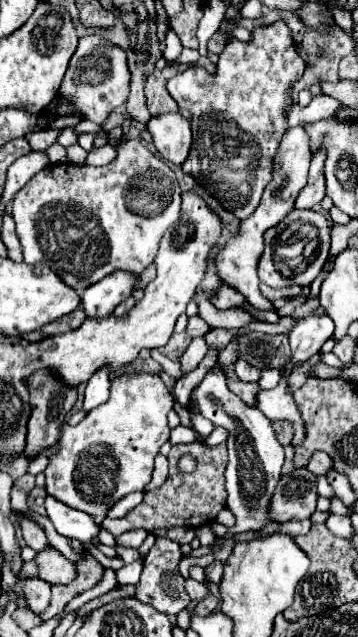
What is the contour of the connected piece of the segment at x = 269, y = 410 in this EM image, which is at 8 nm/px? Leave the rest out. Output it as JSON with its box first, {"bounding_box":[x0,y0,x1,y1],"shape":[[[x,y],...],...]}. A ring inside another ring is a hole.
{"bounding_box":[258,377,304,447],"shape":[[[284,377],[280,379],[280,383],[274,389],[268,389],[268,391],[262,389],[258,393],[258,409],[270,421],[276,421],[276,419],[288,419],[288,421],[292,421],[292,425],[296,429],[292,445],[296,445],[296,447],[300,445],[300,441],[304,439],[304,427],[302,427],[302,419],[300,419],[298,407],[294,403],[292,395],[286,391],[286,379]]]}

